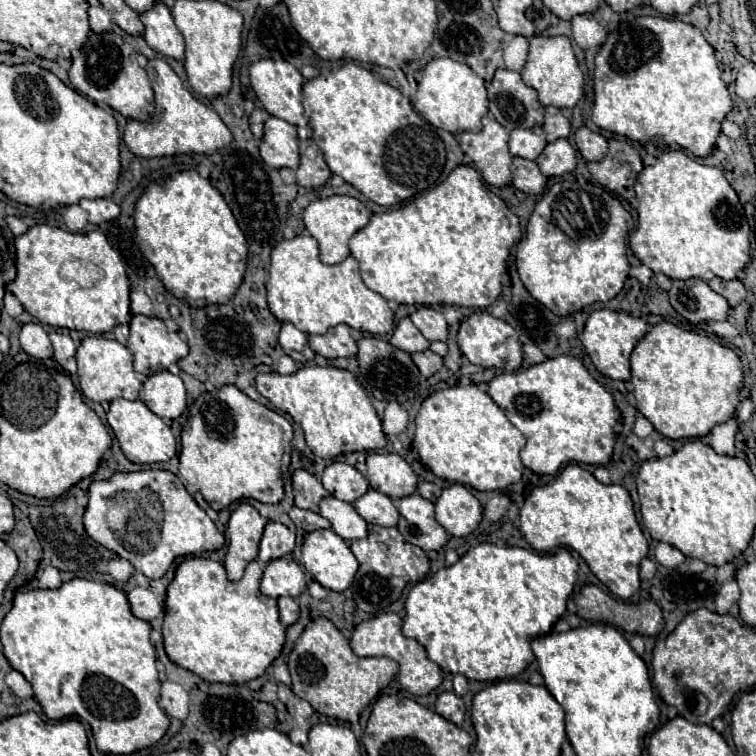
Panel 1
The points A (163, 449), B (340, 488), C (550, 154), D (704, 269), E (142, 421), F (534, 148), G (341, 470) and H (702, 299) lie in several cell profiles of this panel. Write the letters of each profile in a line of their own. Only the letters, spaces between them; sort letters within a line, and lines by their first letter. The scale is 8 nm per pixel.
A E
B G
C
D
F
H

